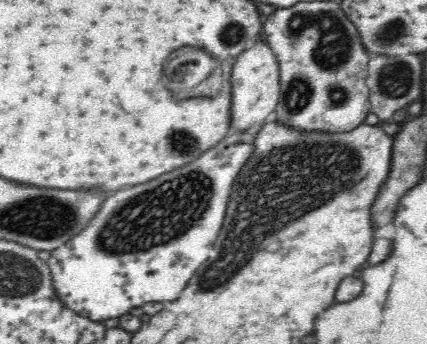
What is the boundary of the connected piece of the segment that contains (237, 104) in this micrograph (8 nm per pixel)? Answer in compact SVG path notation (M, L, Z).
M258 38L236 57L232 67L231 130L248 130L264 119L270 119L280 97L280 65L268 43Z

